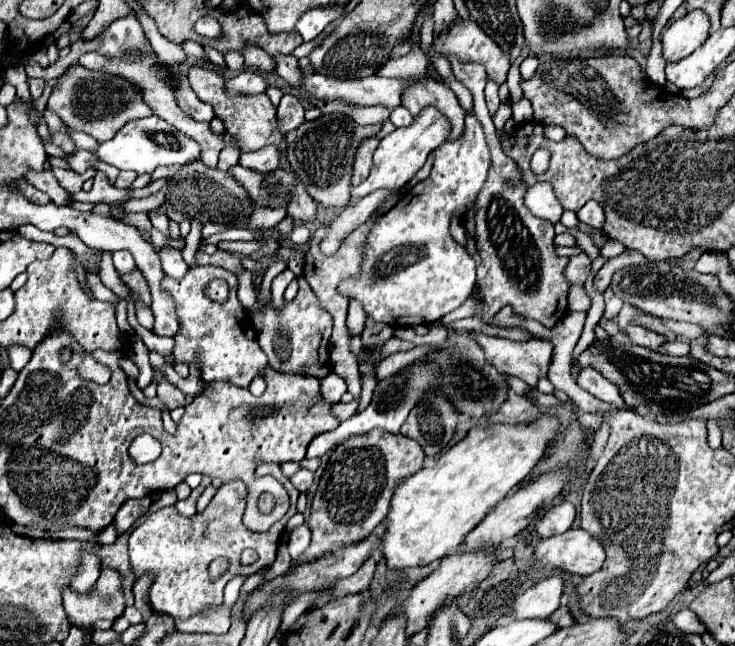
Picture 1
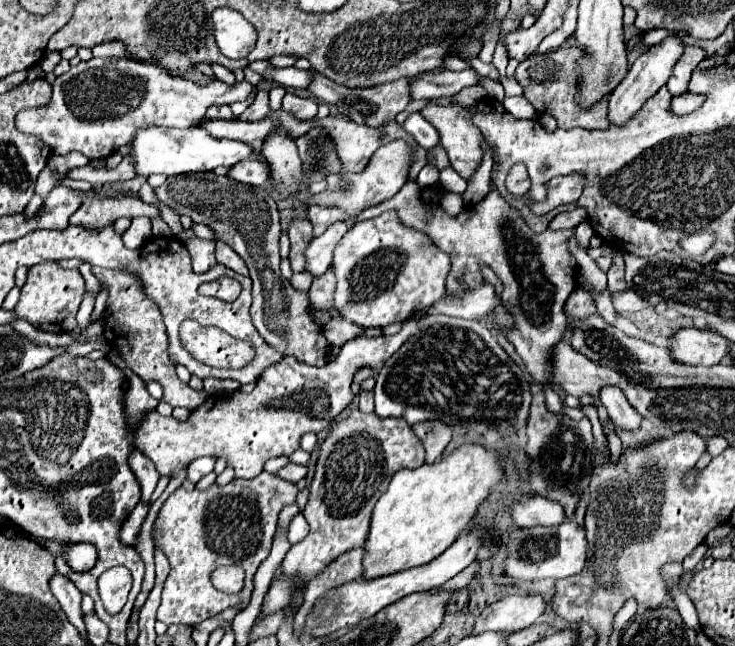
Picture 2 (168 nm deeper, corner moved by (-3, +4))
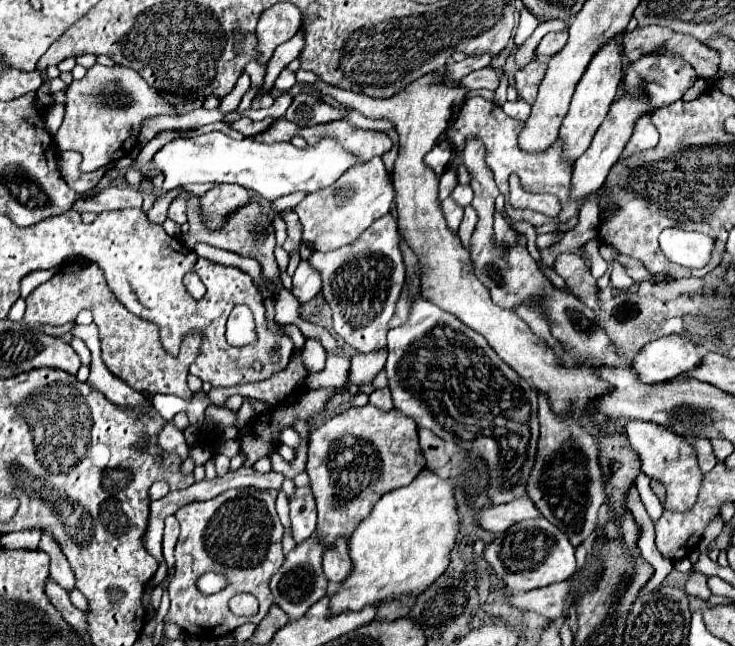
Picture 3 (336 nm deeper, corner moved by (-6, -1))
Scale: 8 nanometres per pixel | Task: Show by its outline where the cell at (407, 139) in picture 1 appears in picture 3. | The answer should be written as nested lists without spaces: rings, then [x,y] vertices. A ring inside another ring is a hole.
[[[374,157],[366,163],[350,167],[334,185],[308,193],[298,205],[296,213],[302,223],[302,241],[310,243],[314,251],[334,251],[338,247],[350,245],[360,237],[366,227],[390,211],[394,199],[394,187],[388,171],[380,157]]]

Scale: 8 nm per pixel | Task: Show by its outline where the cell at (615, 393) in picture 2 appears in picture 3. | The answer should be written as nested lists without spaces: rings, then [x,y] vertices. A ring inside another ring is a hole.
[[[628,421],[628,443],[632,443],[632,449],[640,455],[644,473],[664,485],[664,507],[668,511],[686,511],[688,507],[692,507],[692,503],[696,503],[696,491],[700,487],[702,471],[698,467],[696,449],[692,447],[692,441],[688,437],[682,437],[670,427],[656,423]]]

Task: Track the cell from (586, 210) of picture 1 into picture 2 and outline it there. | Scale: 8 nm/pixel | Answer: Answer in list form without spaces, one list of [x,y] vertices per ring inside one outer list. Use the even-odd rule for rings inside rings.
[[[575,208],[575,210],[571,210],[571,212],[561,212],[561,214],[557,214],[553,220],[551,220],[551,228],[555,228],[555,230],[559,230],[559,228],[575,228],[579,222],[583,222],[583,220],[589,220],[589,214],[587,214],[587,210],[585,208]]]

